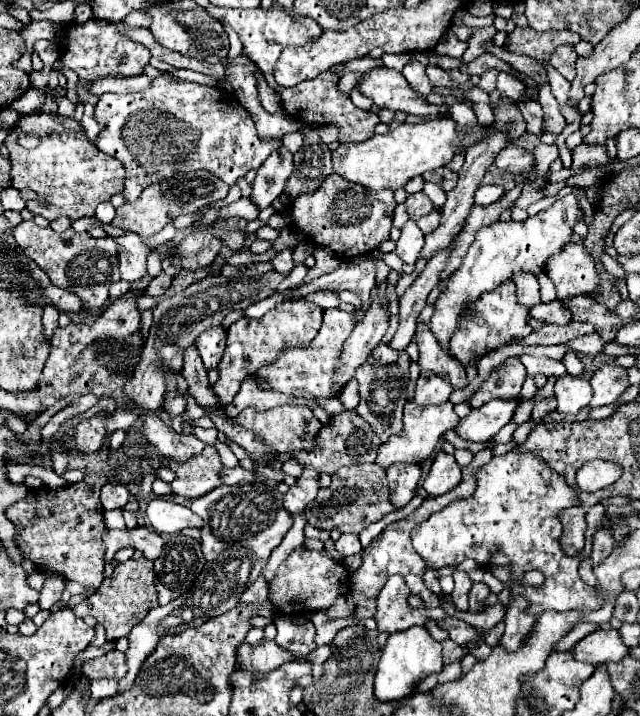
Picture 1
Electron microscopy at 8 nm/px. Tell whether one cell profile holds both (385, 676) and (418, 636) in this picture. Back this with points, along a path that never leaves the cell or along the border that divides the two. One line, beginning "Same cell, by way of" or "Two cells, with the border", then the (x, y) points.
Same cell, by way of (401, 655)

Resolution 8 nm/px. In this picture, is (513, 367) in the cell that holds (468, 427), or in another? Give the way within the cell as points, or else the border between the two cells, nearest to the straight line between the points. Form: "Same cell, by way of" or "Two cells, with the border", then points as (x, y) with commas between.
Two cells, with the border (472, 408), (479, 409), (480, 407), (482, 407), (482, 405), (485, 405), (486, 403), (489, 403), (491, 400), (494, 399), (519, 400)

